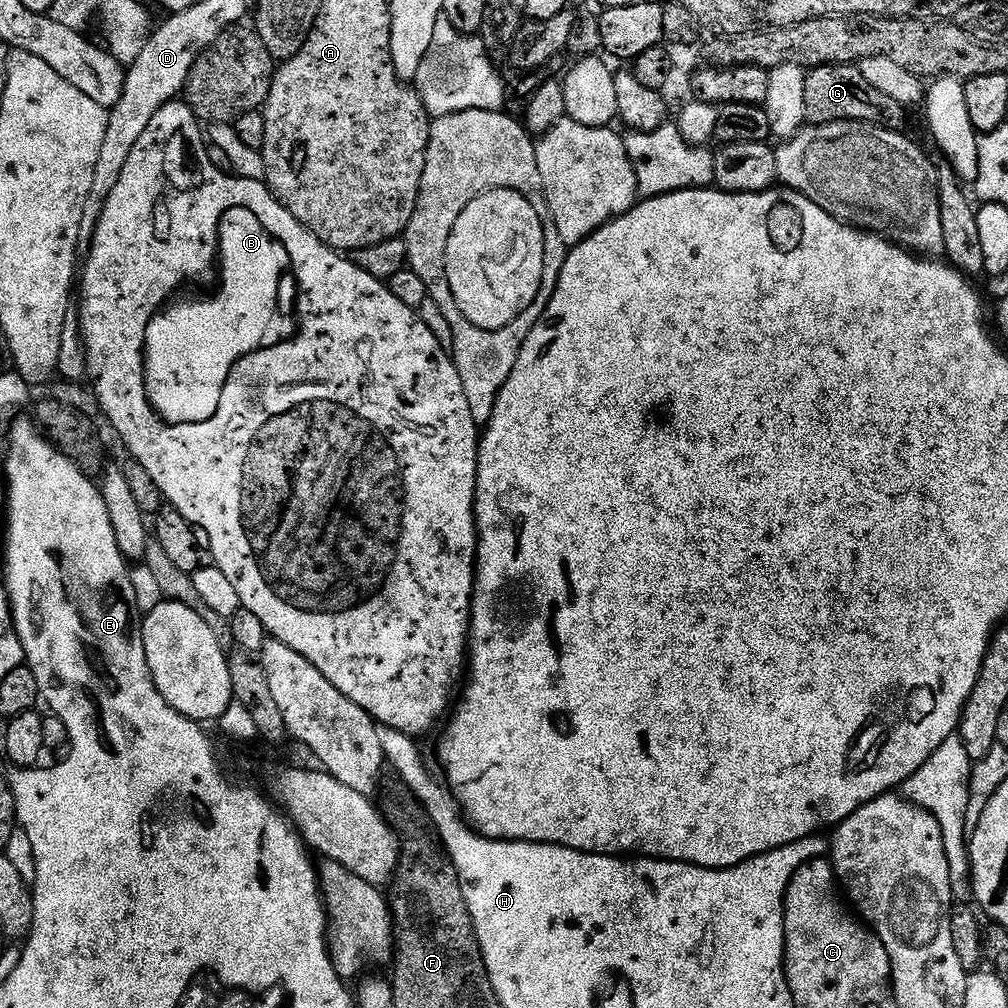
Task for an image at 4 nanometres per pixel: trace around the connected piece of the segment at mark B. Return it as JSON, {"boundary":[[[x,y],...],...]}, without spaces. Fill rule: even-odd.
{"boundary":[[[228,204],[228,208],[224,208],[224,212],[216,216],[216,248],[212,248],[212,264],[208,264],[208,272],[204,272],[204,276],[184,276],[184,280],[180,280],[180,284],[176,284],[176,288],[172,288],[172,292],[168,292],[168,296],[160,300],[162,314],[149,318],[148,324],[144,324],[144,340],[140,340],[140,376],[144,376],[144,396],[148,396],[152,404],[160,400],[160,420],[164,420],[168,428],[196,428],[196,424],[208,424],[208,420],[216,420],[216,416],[220,416],[220,404],[224,404],[224,392],[228,392],[228,384],[232,384],[232,376],[236,376],[236,368],[240,368],[244,360],[252,360],[252,356],[260,356],[260,352],[272,352],[272,348],[284,348],[284,344],[296,344],[296,340],[304,336],[304,331],[300,328],[304,325],[304,284],[298,284],[299,276],[300,272],[296,272],[296,256],[288,252],[288,244],[284,244],[284,240],[280,240],[280,236],[276,236],[276,232],[272,232],[272,228],[268,228],[268,224],[264,224],[264,220],[260,220],[260,216],[256,216],[256,212],[248,208],[248,204]],[[288,295],[294,298],[295,320],[288,316],[272,316],[264,328],[263,322],[256,320],[255,304],[261,300],[266,307],[276,308],[280,299]],[[219,296],[224,296],[228,303],[225,308]]]}

